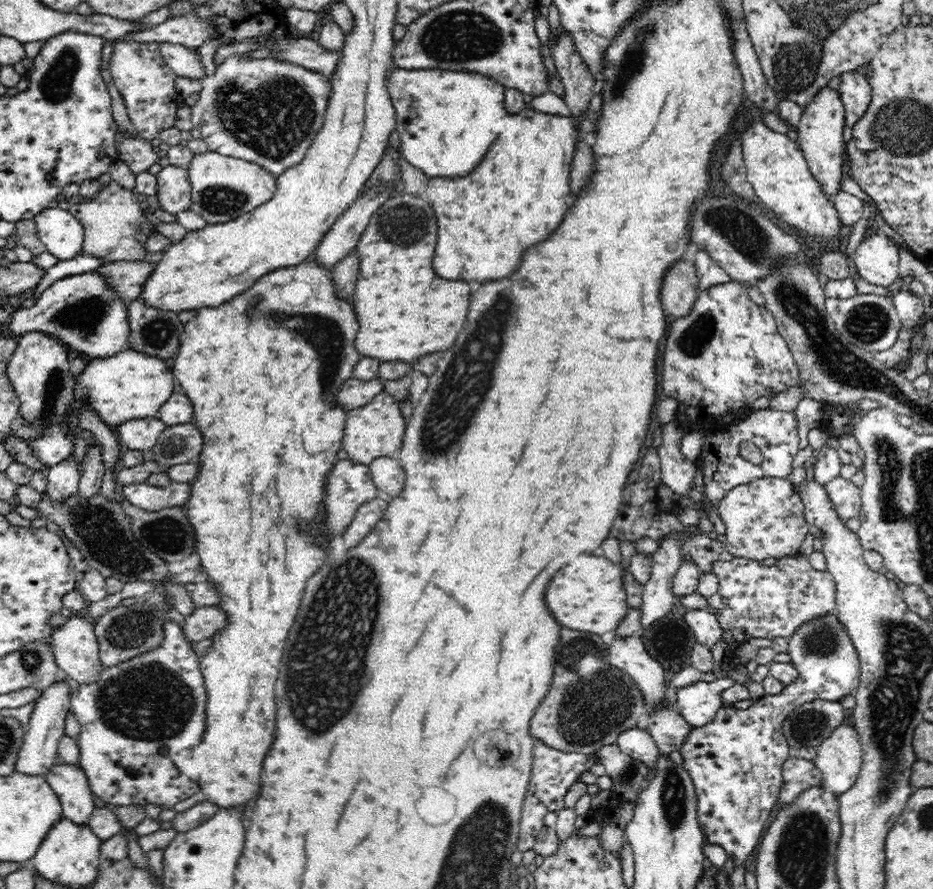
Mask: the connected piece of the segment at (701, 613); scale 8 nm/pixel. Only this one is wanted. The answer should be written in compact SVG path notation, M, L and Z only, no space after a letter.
M689 609L684 619L694 631L698 643L712 648L722 640L724 630L712 609Z

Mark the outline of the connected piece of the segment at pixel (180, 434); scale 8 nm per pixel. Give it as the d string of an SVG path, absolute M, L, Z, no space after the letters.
M194 421L166 427L151 448L154 461L170 468L196 460L203 446L200 429Z

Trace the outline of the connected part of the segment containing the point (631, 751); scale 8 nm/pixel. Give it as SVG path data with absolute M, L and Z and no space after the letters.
M636 727L624 730L618 737L616 745L622 753L646 763L651 769L660 756L658 746L647 729Z

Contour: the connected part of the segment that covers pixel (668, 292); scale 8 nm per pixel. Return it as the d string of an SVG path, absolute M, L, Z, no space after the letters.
M678 260L674 266L670 266L670 270L666 272L666 278L664 278L660 289L660 299L665 313L668 316L677 318L684 318L684 316L690 314L700 294L699 284L697 269L690 262Z

